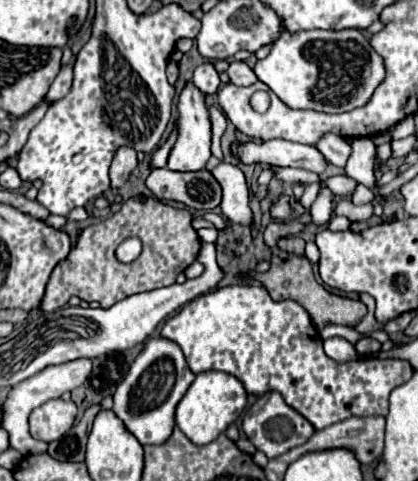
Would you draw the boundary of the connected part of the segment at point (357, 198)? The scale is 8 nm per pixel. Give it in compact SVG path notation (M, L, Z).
M358 186L358 190L356 190L354 196L352 196L352 202L354 202L356 206L370 204L370 202L372 202L372 190L368 190L366 186Z

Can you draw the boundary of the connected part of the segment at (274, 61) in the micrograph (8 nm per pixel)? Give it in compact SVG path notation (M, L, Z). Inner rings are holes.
M302 30L282 32L274 42L270 54L256 62L254 72L284 104L290 108L310 108L318 112L348 112L370 100L374 88L382 82L384 64L382 58L370 48L368 38L360 30Z

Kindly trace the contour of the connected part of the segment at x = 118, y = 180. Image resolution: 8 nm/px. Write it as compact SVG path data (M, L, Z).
M122 146L116 154L114 154L114 160L112 160L112 166L110 166L110 188L120 188L126 184L130 172L138 166L138 160L136 160L136 152L134 148L126 148Z

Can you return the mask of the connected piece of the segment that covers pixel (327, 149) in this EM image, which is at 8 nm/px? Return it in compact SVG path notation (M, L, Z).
M322 136L322 140L316 144L316 148L326 156L326 160L330 160L330 164L334 166L344 166L346 160L352 154L352 146L350 142L346 142L346 138L340 136Z

